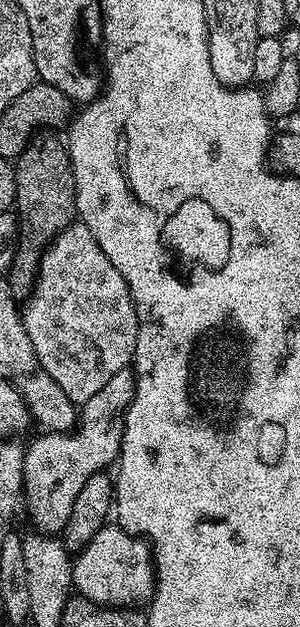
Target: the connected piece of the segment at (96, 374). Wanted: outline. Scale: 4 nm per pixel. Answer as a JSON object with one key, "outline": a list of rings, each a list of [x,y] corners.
{"outline":[[[69,224],[47,246],[38,267],[38,281],[25,304],[22,325],[32,338],[36,358],[75,405],[85,404],[112,374],[131,363],[138,329],[134,299],[126,279],[100,250],[86,224]]]}

